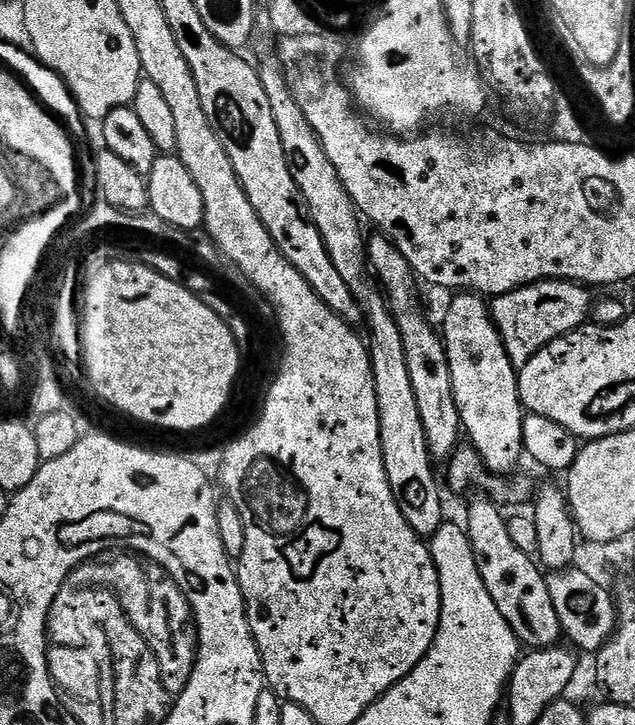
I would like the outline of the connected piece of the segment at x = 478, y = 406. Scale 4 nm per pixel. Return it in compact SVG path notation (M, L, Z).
M461 293L457 297L446 312L442 335L447 361L450 362L451 382L454 385L454 398L458 405L461 427L467 439L468 436L471 439L469 441L479 453L485 469L495 475L506 476L524 456L522 426L526 413L520 400L519 373L506 354L500 332L492 321L489 305L475 293Z

